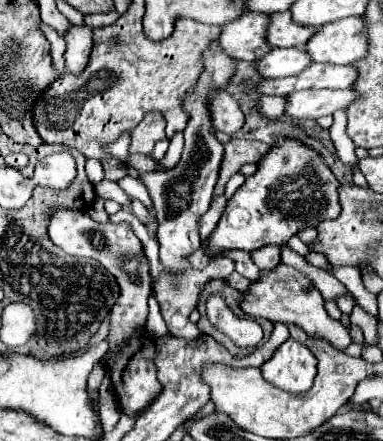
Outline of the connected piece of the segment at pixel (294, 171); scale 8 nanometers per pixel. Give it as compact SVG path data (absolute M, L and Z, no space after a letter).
M283 137L277 139L277 143L271 147L271 151L257 163L255 175L247 177L243 187L237 191L235 197L229 199L225 213L213 231L211 239L205 241L207 253L211 257L219 255L225 249L243 249L243 251L255 251L265 245L285 245L293 235L303 231L305 227L317 227L325 219L339 217L339 181L333 175L333 171L327 167L325 159L313 151L309 145L305 145L301 139L295 137Z

